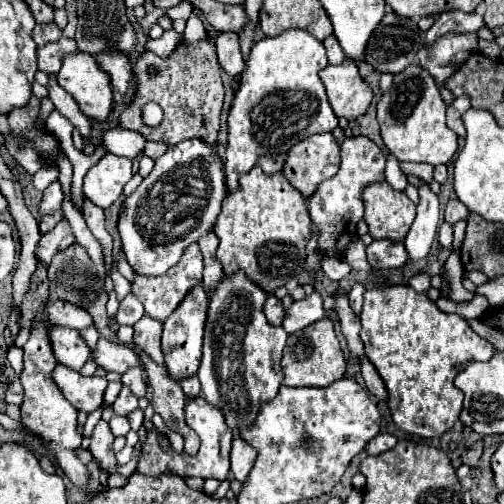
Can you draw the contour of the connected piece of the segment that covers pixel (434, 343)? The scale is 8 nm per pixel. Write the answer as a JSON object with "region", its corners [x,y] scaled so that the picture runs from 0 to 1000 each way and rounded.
{"region":[[[810,565],[730,573],[722,581],[714,641],[714,673],[722,681],[726,708],[754,740],[770,776],[770,808],[778,819],[778,835],[806,859],[833,867],[873,867],[877,859],[897,851],[909,835],[921,792],[921,784],[901,768],[901,748],[929,716],[968,716],[980,704],[980,688],[964,673],[944,665],[929,649],[929,637],[921,629],[873,617],[845,589],[845,581],[825,581]]]}

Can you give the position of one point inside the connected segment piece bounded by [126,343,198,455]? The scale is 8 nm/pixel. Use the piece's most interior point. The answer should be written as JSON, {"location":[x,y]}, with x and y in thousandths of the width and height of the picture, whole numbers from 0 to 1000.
{"location":[335,790]}

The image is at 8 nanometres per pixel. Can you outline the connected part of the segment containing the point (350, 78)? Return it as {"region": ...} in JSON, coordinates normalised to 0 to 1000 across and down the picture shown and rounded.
{"region":[[[698,117],[643,133],[635,141],[635,157],[667,232],[683,232],[690,240],[706,236],[722,228],[738,204],[738,177],[710,149],[710,133]]]}

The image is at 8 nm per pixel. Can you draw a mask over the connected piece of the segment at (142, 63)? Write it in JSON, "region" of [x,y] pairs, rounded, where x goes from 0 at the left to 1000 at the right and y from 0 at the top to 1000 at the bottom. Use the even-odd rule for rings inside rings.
{"region":[[[413,73],[393,85],[369,85],[357,81],[337,113],[317,117],[302,101],[290,101],[274,113],[274,121],[262,133],[270,153],[270,181],[262,200],[246,212],[238,224],[238,248],[246,248],[258,260],[274,260],[290,272],[290,280],[321,280],[325,288],[349,288],[353,280],[369,276],[401,276],[413,288],[429,284],[433,256],[437,256],[437,220],[444,204],[444,173],[437,157],[437,133],[429,125],[429,97],[425,81]],[[294,129],[306,129],[313,137],[310,149],[294,149]],[[306,200],[325,216],[325,236],[313,252],[290,252],[278,236],[282,212]]]}

